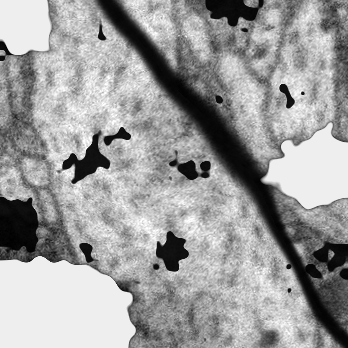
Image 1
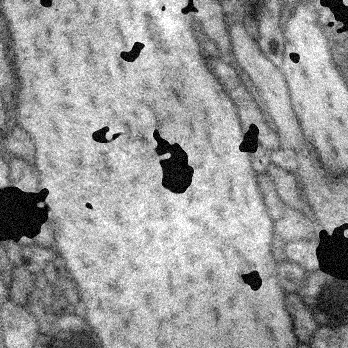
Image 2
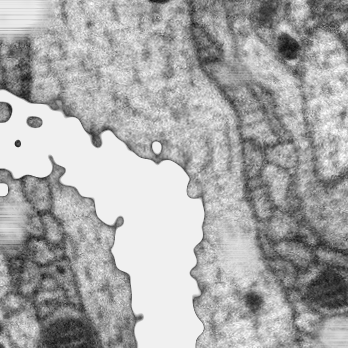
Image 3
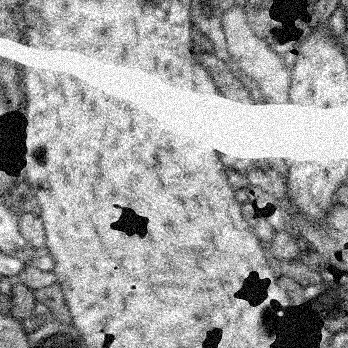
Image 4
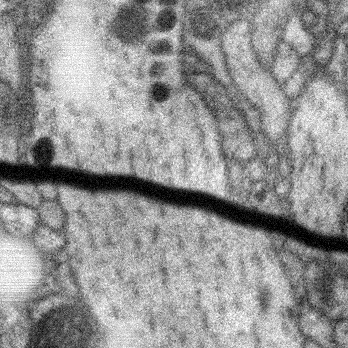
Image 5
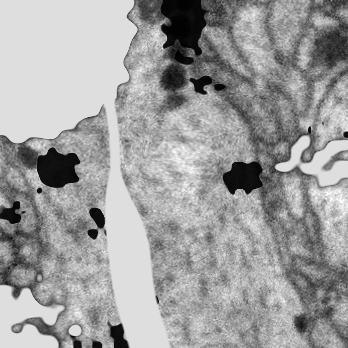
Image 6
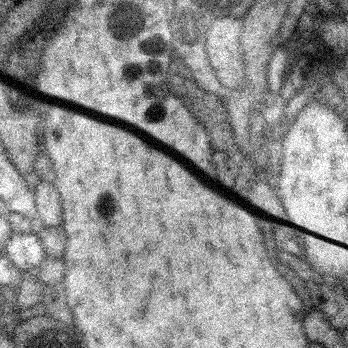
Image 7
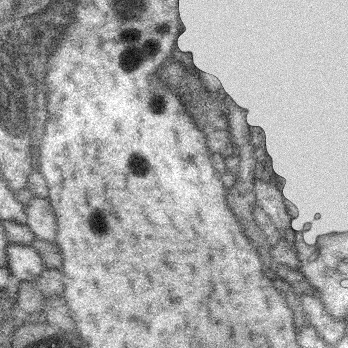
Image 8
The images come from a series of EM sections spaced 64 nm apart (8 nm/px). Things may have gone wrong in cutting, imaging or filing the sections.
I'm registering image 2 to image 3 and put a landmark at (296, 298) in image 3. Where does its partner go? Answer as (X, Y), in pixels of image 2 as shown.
(296, 309)

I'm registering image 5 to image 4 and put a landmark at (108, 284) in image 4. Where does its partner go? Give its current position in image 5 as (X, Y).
(119, 244)

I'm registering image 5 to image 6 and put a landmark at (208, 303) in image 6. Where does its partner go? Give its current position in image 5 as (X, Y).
(188, 287)

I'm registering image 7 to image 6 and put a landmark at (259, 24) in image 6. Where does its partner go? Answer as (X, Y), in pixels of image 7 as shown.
(234, 41)

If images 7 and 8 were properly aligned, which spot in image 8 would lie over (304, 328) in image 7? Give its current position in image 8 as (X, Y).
(298, 335)

